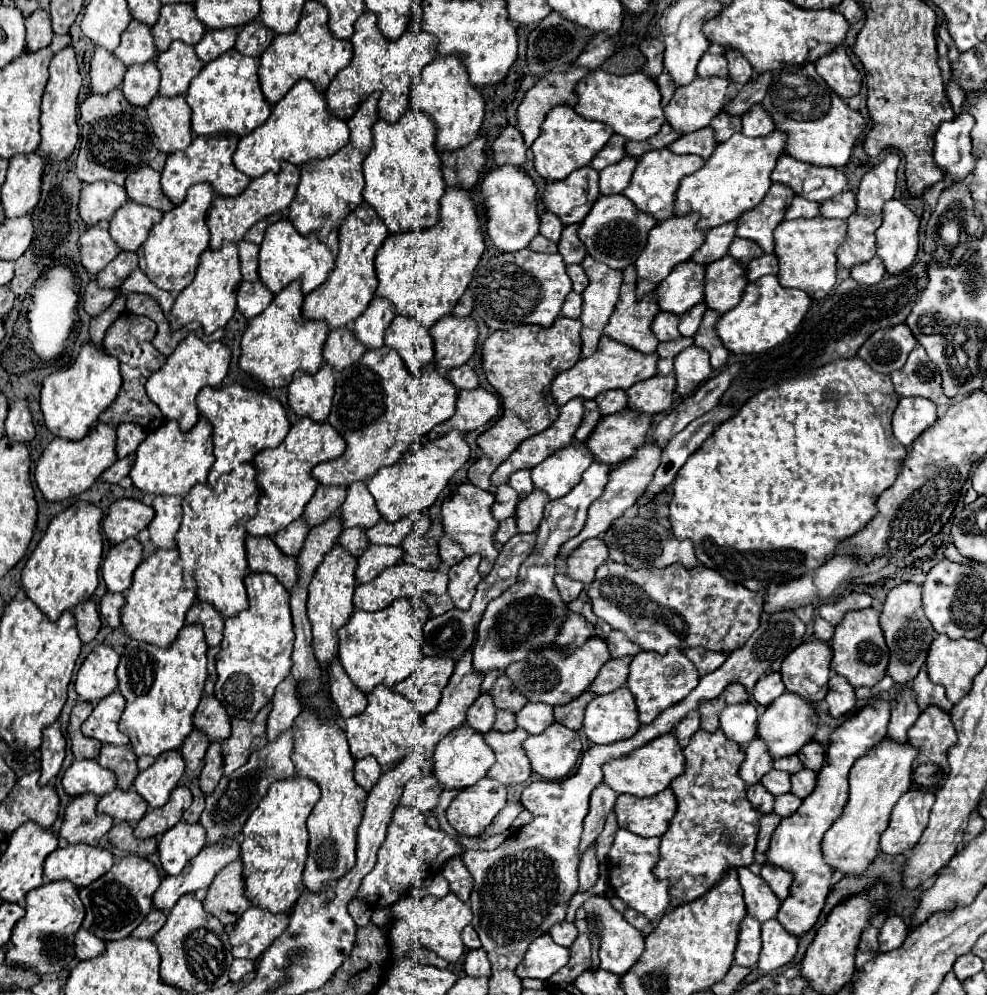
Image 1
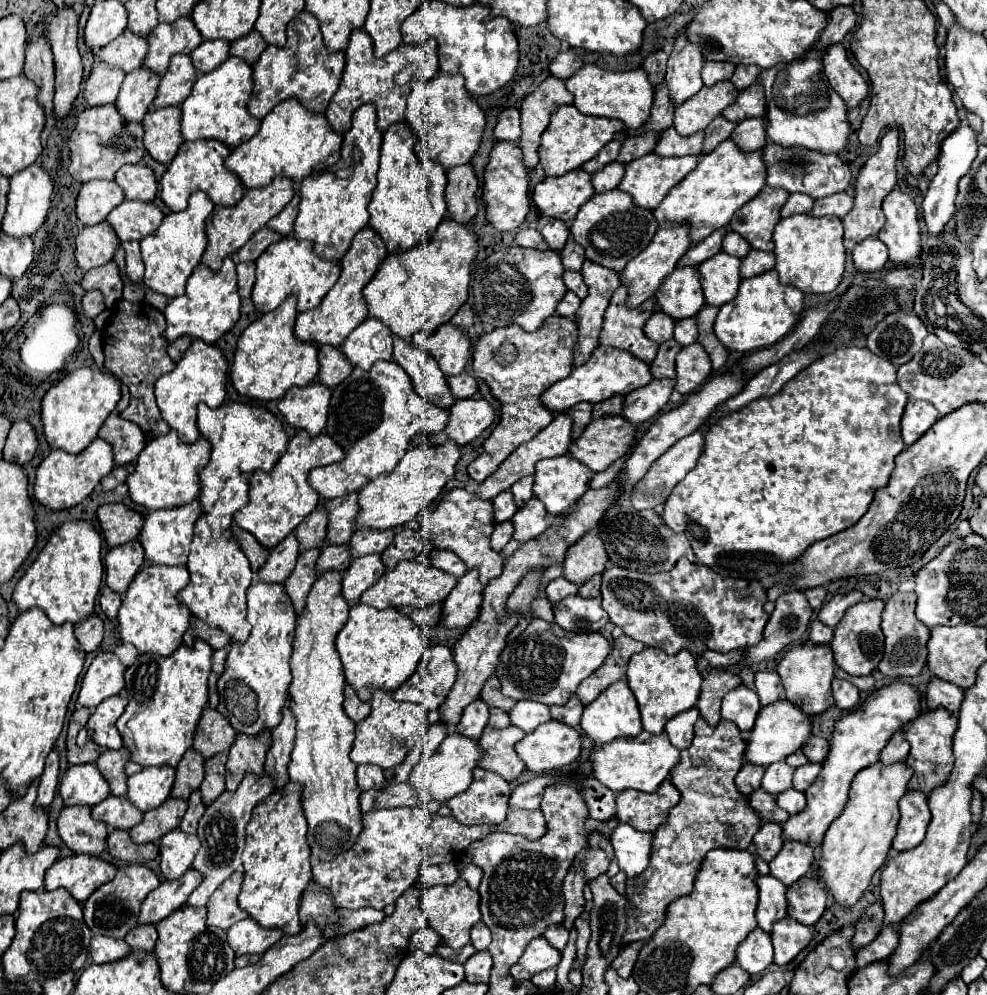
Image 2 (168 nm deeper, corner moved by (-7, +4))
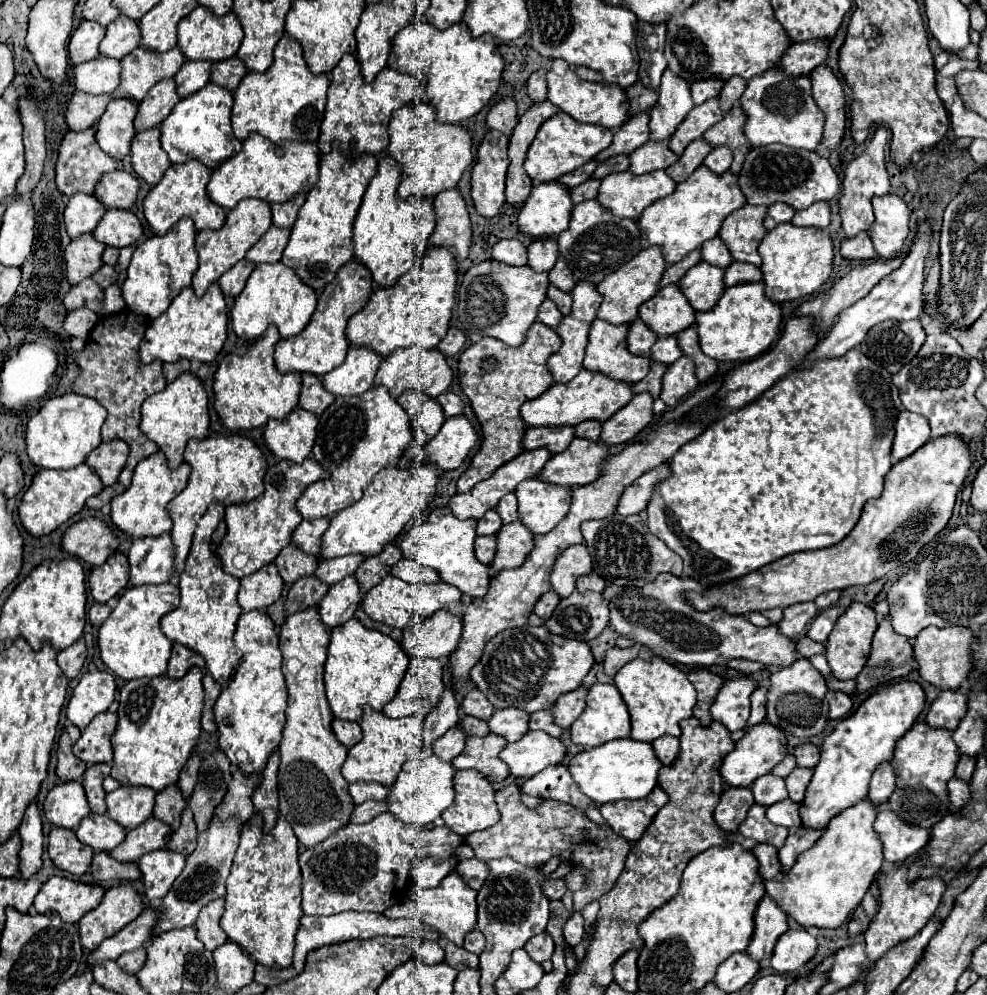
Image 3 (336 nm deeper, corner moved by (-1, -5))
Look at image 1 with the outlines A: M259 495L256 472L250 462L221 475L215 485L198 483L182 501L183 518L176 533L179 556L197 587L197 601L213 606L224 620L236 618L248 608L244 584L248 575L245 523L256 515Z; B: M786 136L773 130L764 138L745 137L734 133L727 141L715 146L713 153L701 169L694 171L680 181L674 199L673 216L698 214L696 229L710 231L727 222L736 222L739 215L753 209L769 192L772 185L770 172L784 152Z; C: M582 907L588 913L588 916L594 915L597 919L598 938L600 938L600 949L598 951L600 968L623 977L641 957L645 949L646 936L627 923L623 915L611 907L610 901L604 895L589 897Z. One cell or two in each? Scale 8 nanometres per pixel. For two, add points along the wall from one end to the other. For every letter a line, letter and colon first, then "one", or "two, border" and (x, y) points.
A: one
B: one
C: one

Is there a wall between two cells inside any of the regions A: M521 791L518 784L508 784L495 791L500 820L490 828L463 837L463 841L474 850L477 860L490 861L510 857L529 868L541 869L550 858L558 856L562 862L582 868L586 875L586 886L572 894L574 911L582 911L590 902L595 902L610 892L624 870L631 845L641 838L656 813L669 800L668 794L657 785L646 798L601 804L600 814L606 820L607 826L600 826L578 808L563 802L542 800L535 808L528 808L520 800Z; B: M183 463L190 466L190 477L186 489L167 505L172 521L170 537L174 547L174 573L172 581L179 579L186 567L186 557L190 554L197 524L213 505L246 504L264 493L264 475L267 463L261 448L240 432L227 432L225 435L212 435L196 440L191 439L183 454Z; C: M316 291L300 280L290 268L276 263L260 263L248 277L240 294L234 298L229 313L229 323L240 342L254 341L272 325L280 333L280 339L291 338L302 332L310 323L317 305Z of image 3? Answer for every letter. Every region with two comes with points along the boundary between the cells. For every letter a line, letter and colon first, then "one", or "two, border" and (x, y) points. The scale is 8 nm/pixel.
A: two, border (607, 826), (609, 825), (631, 844)
B: one
C: one

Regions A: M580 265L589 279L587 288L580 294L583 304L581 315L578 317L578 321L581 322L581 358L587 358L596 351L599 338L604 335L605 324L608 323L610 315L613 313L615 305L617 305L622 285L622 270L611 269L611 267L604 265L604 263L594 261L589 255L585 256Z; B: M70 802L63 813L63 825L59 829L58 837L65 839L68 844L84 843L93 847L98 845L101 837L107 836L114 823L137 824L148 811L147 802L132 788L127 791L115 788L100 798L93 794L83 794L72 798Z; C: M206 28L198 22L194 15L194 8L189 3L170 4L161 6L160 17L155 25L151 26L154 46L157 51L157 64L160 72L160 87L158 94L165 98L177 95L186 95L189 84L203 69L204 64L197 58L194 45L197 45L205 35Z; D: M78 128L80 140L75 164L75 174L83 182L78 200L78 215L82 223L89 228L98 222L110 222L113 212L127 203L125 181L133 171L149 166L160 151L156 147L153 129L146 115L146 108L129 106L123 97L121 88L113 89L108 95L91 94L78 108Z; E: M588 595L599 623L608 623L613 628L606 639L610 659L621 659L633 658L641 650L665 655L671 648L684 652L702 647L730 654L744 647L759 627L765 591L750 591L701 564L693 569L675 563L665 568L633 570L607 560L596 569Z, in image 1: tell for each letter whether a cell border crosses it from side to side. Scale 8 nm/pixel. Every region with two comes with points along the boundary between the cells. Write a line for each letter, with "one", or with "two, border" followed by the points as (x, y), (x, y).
A: one
B: two, border (99, 798), (96, 802), (96, 811), (106, 814), (115, 822)
C: two, border (193, 46), (180, 40), (175, 40), (163, 52), (158, 54)
D: two, border (83, 183), (100, 180), (112, 181), (124, 186)
E: two, border (613, 630), (621, 630), (642, 649)

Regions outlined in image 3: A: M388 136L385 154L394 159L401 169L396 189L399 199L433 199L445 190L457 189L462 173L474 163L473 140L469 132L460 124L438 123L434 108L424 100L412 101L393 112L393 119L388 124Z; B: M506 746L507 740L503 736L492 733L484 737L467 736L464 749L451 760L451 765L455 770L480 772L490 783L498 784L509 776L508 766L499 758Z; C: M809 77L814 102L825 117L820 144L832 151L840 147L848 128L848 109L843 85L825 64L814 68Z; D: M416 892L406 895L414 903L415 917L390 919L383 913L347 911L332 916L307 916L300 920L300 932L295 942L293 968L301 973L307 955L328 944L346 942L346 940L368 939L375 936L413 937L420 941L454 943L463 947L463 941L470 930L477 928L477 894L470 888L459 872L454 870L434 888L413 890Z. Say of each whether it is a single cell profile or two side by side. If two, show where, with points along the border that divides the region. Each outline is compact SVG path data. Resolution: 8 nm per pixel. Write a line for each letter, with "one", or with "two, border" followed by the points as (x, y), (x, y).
A: one
B: one
C: one
D: two, border (414, 917), (432, 926), (439, 933), (441, 941)

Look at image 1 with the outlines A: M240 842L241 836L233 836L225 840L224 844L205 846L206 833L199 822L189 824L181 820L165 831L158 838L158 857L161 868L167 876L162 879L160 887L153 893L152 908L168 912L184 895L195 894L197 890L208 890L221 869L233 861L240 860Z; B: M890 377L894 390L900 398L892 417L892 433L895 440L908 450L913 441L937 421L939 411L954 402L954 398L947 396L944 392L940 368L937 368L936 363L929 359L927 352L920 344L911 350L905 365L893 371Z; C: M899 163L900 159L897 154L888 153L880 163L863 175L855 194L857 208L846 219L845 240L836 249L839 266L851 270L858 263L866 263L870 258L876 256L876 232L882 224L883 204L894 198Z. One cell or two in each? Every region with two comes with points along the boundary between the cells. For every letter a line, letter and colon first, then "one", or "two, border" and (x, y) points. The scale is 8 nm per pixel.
A: two, border (206, 846), (178, 874), (167, 876)
B: two, border (900, 398), (921, 396), (927, 398), (940, 409)
C: one

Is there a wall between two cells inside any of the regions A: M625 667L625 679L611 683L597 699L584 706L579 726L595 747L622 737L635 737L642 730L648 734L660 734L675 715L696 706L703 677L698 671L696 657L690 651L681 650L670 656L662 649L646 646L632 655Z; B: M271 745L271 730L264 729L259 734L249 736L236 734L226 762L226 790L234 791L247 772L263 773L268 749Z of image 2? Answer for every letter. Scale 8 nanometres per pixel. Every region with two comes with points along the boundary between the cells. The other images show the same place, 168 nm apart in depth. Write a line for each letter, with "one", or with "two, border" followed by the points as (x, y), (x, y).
A: two, border (625, 678), (637, 703), (643, 729)
B: one

